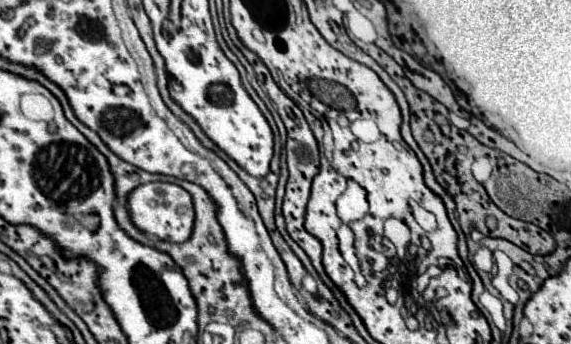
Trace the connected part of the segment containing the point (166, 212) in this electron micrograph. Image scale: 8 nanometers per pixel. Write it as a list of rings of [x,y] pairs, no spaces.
[[[151,182],[135,188],[129,198],[129,210],[135,226],[145,234],[153,234],[167,242],[187,242],[191,238],[193,222],[195,222],[195,208],[191,194],[171,182]]]

